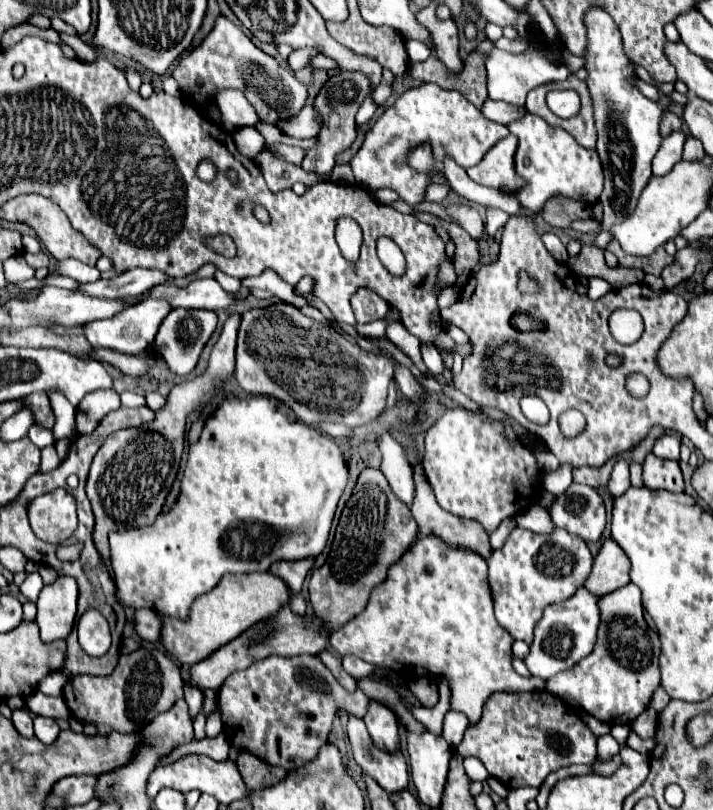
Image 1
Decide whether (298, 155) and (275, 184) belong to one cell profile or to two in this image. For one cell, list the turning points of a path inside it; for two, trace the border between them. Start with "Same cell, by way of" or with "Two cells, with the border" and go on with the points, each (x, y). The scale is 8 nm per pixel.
Two cells, with the border (268, 147), (277, 155), (281, 155), (291, 165), (301, 165)

